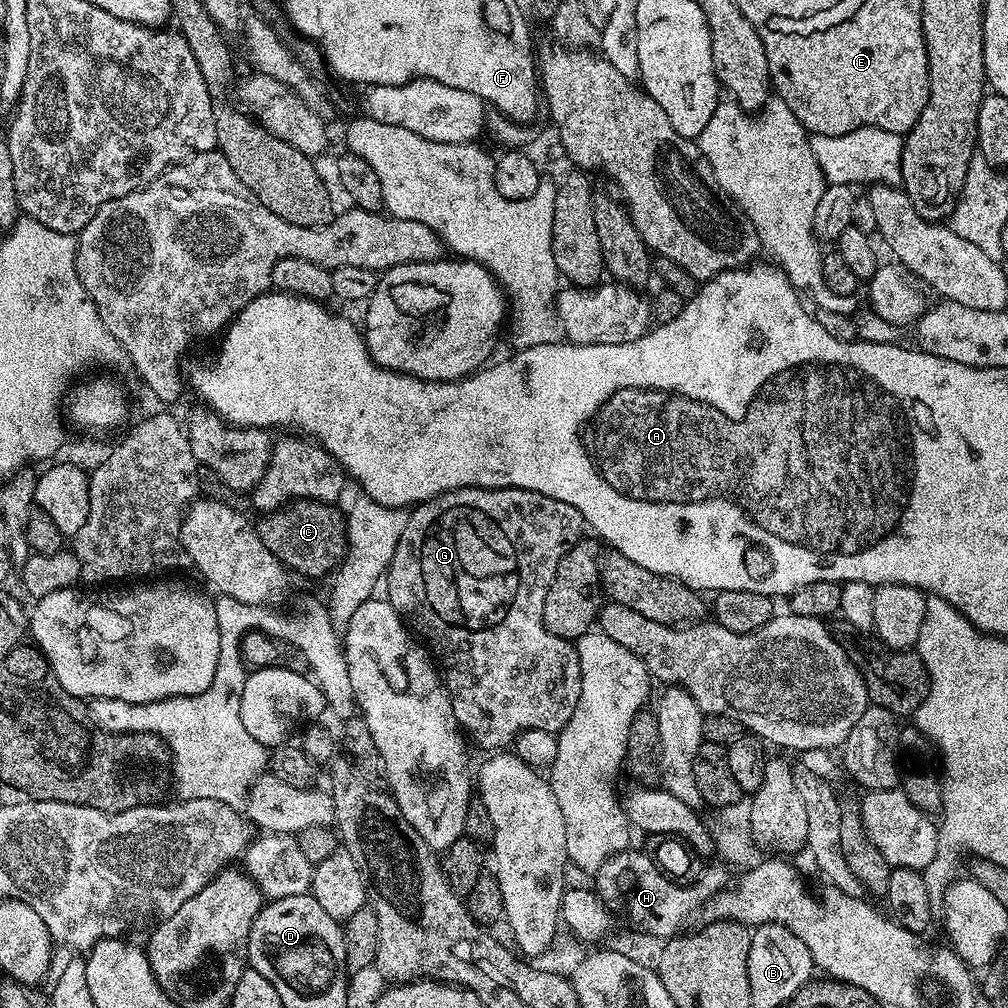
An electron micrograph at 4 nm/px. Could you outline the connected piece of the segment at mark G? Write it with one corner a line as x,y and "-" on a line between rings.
459,488
453,492
443,492
442,495
437,496
435,500
415,505
415,507
408,512
408,521
402,530
402,538
398,538
398,546
394,550
394,558
390,562
386,573
386,588
388,584
386,599
392,603
396,613
404,617
409,629
423,641
427,651
434,657
435,663
438,665
438,671
444,681
444,689
448,691
448,697
452,703
454,718
460,723
460,731
464,733
465,737
467,737
471,743
473,740
480,748
492,748
488,750
507,749
509,745
515,741
516,737
526,730
546,730
547,732
555,732
558,734
566,726
566,722
570,722
570,718
578,706
578,698
582,694
582,670
578,662
576,645
573,641
558,638
554,634
550,634
550,630
546,630
544,619
542,618
542,606
546,602
546,590
554,578
554,570
558,570
558,562
562,562
562,554
569,552
585,535
585,532
586,525
582,514
578,514
578,510
574,510
574,506
570,506
570,502
558,502
558,498
546,498
546,494
538,494
534,490
522,490
521,488

